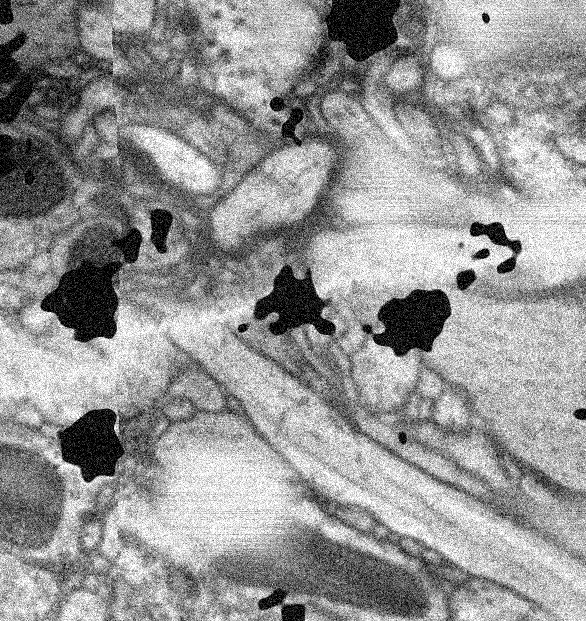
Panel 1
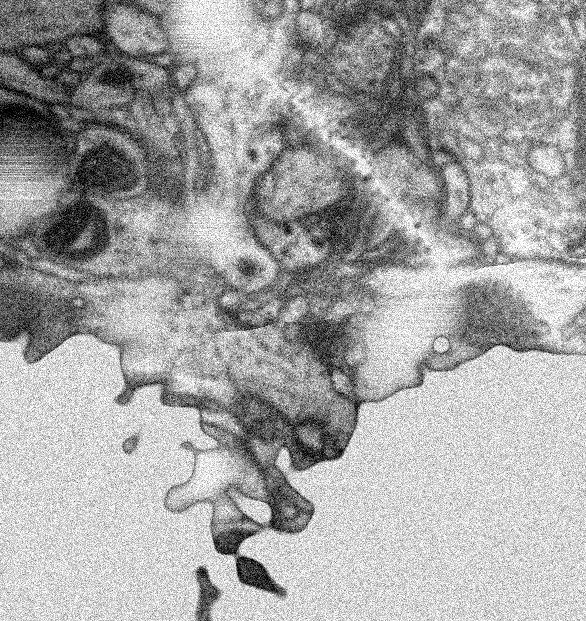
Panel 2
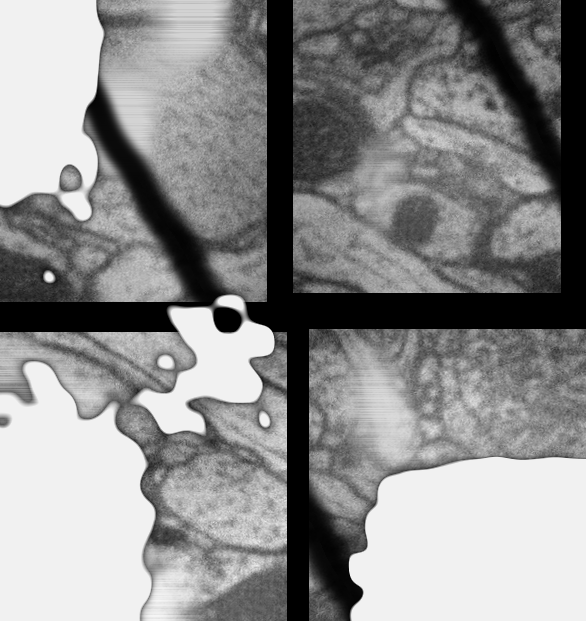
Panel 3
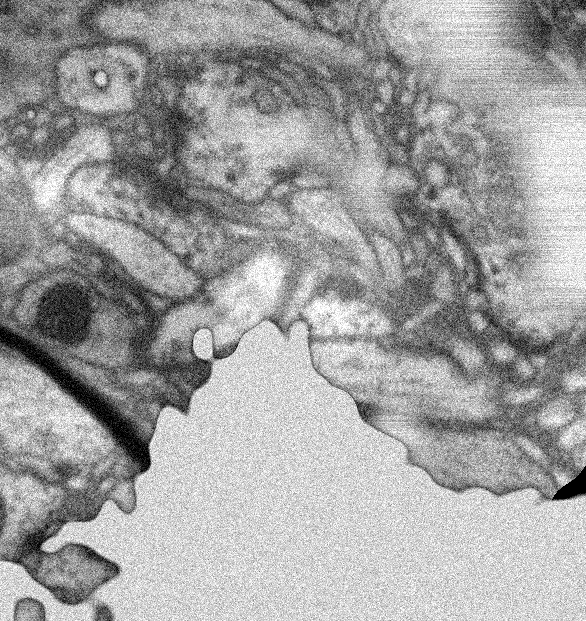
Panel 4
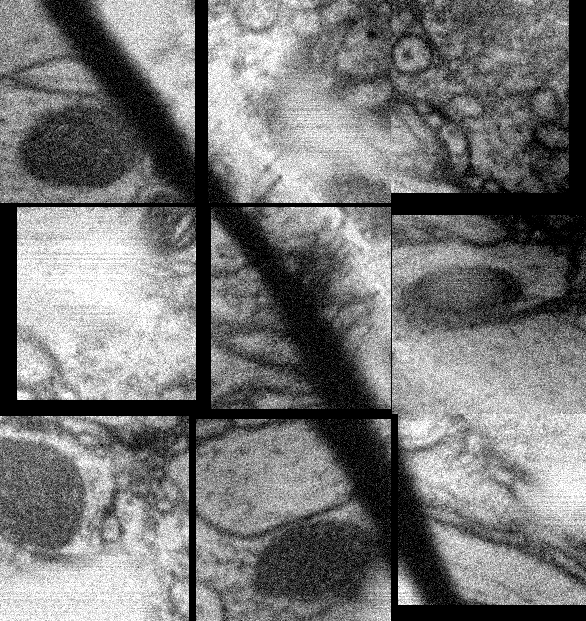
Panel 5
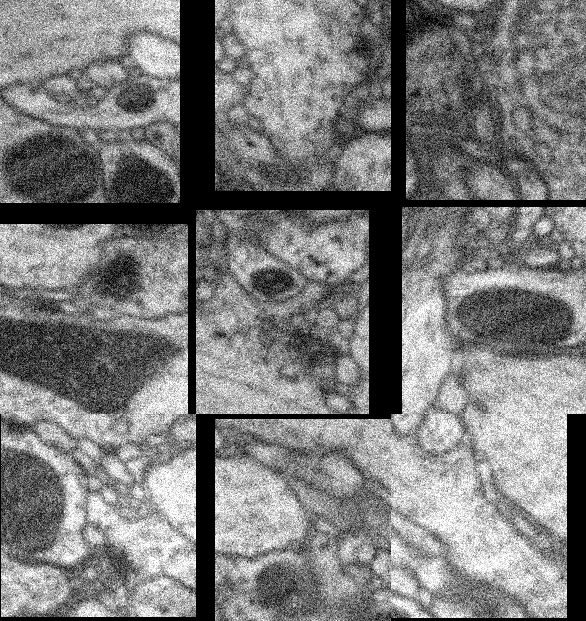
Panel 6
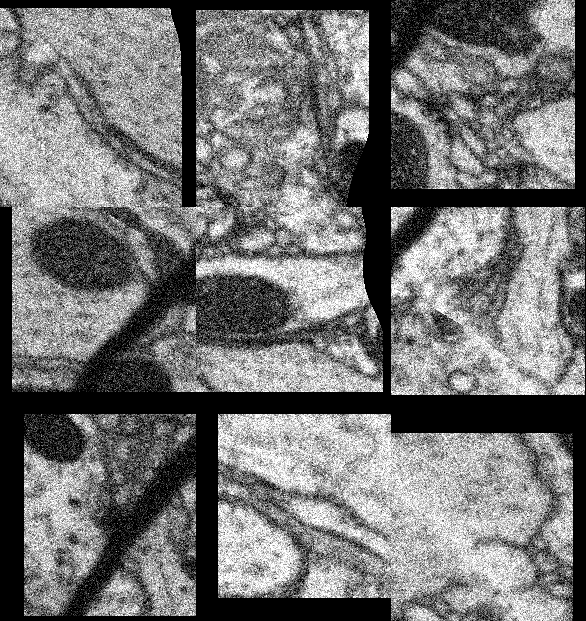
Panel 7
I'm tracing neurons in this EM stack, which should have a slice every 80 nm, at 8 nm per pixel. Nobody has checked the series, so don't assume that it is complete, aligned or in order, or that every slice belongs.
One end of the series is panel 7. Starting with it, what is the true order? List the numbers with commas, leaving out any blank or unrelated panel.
7, 6, 2, 5, 1, 4, 3

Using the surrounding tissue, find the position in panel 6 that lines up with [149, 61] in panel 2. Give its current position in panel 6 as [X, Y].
[166, 78]

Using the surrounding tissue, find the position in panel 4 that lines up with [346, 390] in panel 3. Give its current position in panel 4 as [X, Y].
[328, 110]

